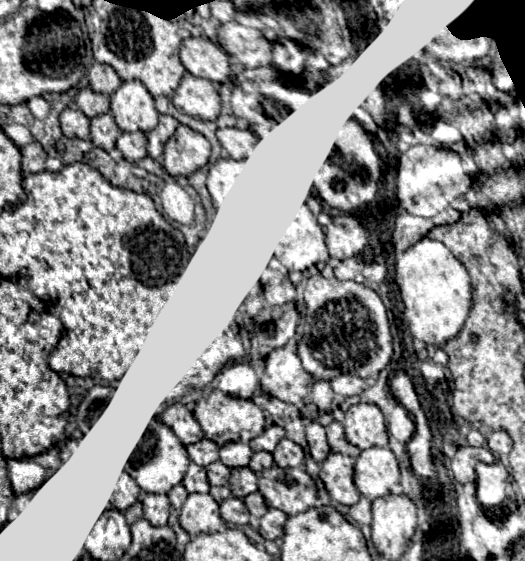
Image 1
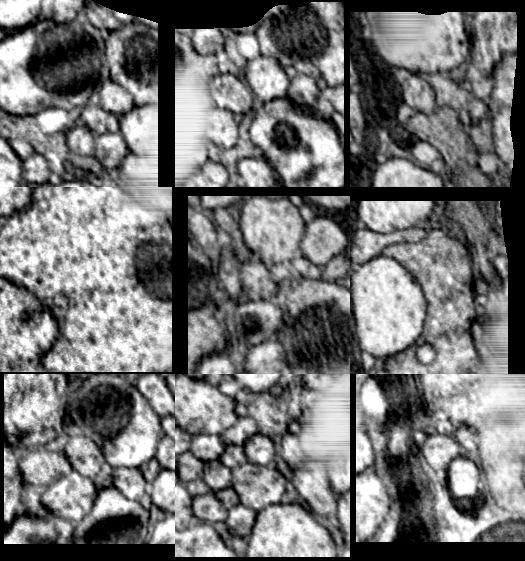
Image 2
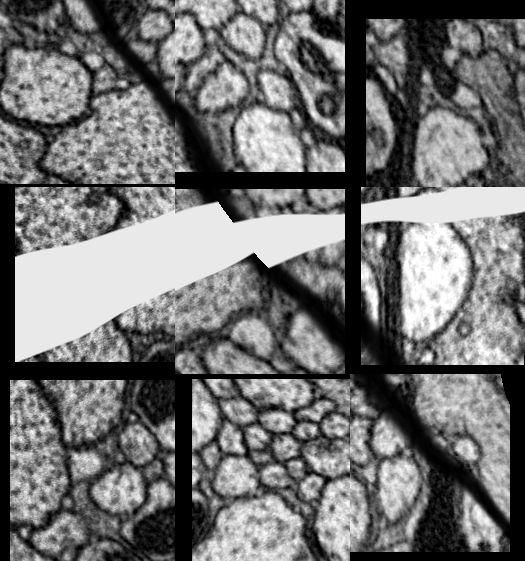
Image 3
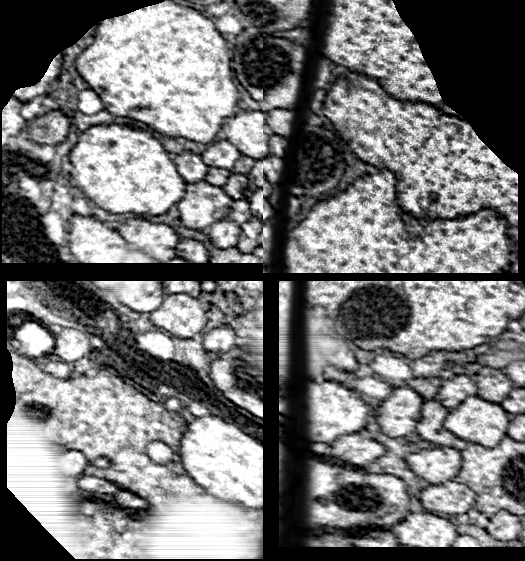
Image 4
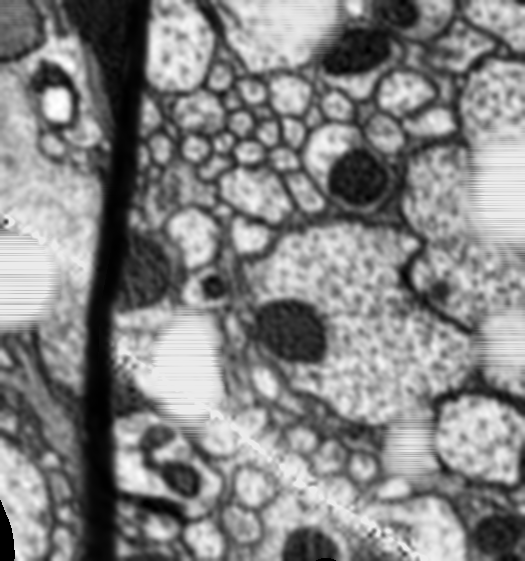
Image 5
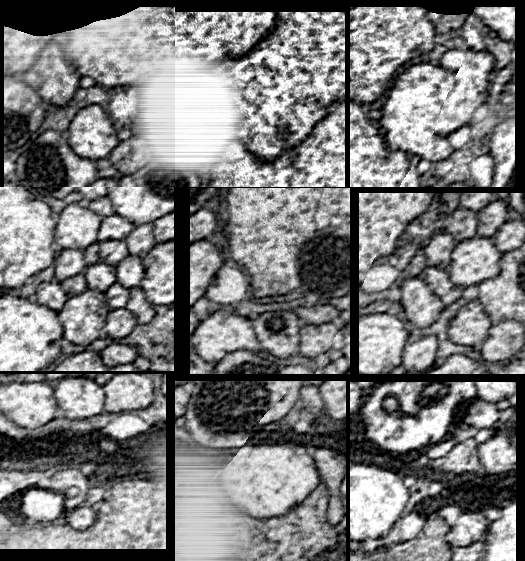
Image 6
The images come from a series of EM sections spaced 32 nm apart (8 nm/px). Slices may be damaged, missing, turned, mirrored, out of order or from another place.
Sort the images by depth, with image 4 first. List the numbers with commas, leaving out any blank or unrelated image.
4, 2, 5, 6, 3, 1

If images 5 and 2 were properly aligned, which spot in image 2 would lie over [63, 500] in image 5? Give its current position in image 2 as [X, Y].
[479, 125]

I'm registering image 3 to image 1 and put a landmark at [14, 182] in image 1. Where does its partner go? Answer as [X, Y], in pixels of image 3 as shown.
[82, 102]

